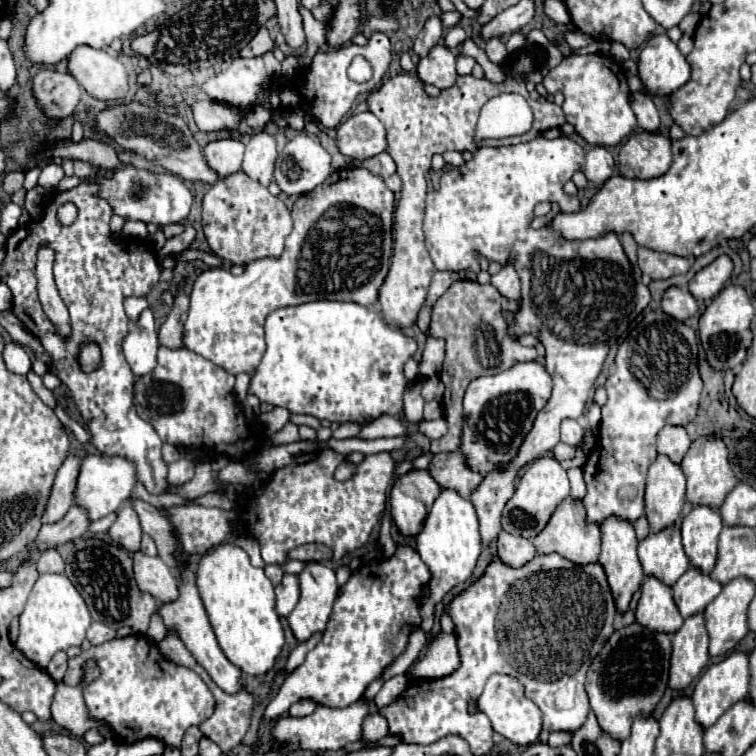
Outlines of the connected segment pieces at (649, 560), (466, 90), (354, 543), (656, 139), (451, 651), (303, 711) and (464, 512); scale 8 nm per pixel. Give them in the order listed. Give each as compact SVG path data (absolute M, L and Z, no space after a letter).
M678 526L650 532L638 544L638 558L646 574L658 576L670 586L690 568L690 558L684 552Z
M542 48L534 50L520 50L510 54L506 60L504 70L508 74L508 80L504 84L492 84L490 80L482 78L476 80L474 76L460 76L458 82L450 90L442 90L438 98L430 98L422 92L420 78L416 74L398 74L394 78L388 78L382 82L382 86L368 94L368 110L384 124L386 128L386 142L388 142L388 154L396 162L396 174L402 178L402 190L404 196L400 196L394 212L394 254L392 264L388 270L388 276L384 278L384 284L380 286L378 304L384 316L384 322L394 328L410 328L416 324L418 314L424 308L428 288L432 282L432 276L436 272L434 262L430 260L430 254L424 244L424 202L426 202L426 174L430 170L430 162L434 154L444 154L450 150L464 152L464 150L478 150L480 142L474 138L476 134L476 122L480 108L490 100L492 96L504 94L504 92L520 92L524 96L534 112L534 124L532 128L516 138L501 140L484 140L484 146L510 146L525 143L534 136L540 136L548 128L558 128L566 122L564 112L558 104L548 100L530 100L526 84L518 80L520 74L532 72L538 68L538 58L542 56Z
M332 448L298 456L292 464L284 466L284 470L276 470L270 476L262 494L252 498L250 510L218 510L196 502L164 510L172 520L182 550L188 556L204 556L214 546L228 542L228 536L234 536L236 530L248 530L248 534L258 540L266 564L282 566L288 562L290 550L310 542L332 548L334 560L342 560L346 554L352 554L368 542L374 526L384 514L386 494L392 486L392 458L388 452L366 456L364 462L358 464L352 480L338 482L334 478L334 470L342 460L346 460L346 456L334 452Z
M656 132L632 134L618 156L618 170L626 178L658 178L668 172L670 164L670 138Z
M440 634L428 646L426 656L410 668L410 676L436 680L450 676L460 666L460 652L454 634Z
M300 700L300 702L296 702L296 704L290 706L290 714L300 718L300 716L308 716L308 714L312 714L314 708L316 708L316 702L312 702L312 700Z
M444 488L440 496L436 498L432 510L428 512L422 532L416 536L416 550L432 572L430 596L428 596L428 602L422 604L420 624L420 628L429 633L435 623L436 606L442 602L446 592L450 592L454 586L466 582L472 576L472 570L482 552L482 542L478 534L478 518L476 518L472 502L460 496L456 490Z

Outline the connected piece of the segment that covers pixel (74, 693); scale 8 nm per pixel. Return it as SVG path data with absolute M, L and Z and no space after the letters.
M54 680L54 684L56 684L56 694L52 700L52 720L58 726L66 728L70 734L78 738L82 738L82 734L88 728L98 728L104 736L110 736L110 730L106 728L106 724L98 724L88 718L86 704L78 688L72 688L62 680Z

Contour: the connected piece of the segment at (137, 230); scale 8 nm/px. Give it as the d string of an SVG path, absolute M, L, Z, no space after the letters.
M128 220L124 224L124 234L126 236L140 236L140 238L148 238L148 230L146 224L140 220Z

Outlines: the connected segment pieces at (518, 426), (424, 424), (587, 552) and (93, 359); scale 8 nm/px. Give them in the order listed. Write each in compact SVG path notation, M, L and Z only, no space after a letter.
M532 360L520 362L510 370L494 376L482 376L470 382L464 396L464 432L462 432L462 452L470 468L478 468L482 476L494 468L500 468L506 460L514 456L518 444L522 444L526 432L530 432L534 416L546 406L552 392L552 376L546 366Z
M442 418L440 420L422 420L418 430L428 438L440 438L446 434L446 422Z
M568 496L552 514L546 528L534 538L534 546L540 554L558 552L560 556L572 560L574 564L590 564L598 562L600 556L600 524L586 520L586 510L582 500Z
M88 344L86 348L82 348L82 354L80 354L80 364L86 372L90 372L90 368L96 368L100 364L100 350L98 350L98 344Z

